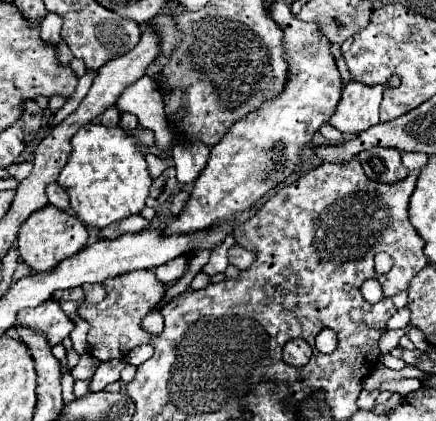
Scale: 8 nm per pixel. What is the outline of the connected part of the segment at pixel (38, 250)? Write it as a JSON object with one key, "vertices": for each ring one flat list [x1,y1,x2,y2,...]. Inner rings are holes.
{"vertices":[[48,204,42,210,36,210,22,224,18,232,18,254,34,272,48,272,56,268,64,258,70,258,78,250,82,250,86,246,86,240,88,240,88,230,76,216]]}

